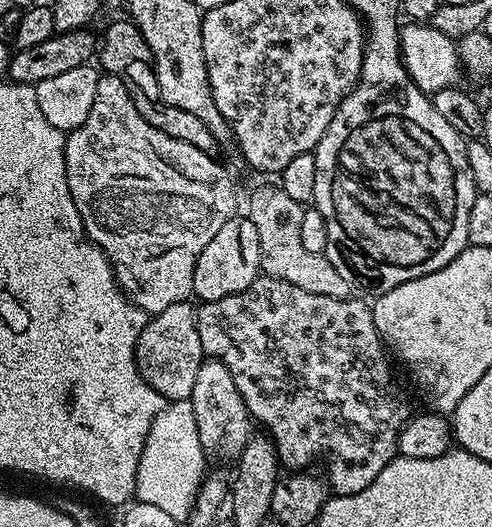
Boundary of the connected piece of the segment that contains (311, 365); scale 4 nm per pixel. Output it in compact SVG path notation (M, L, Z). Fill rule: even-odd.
M261 274L246 289L242 289L230 297L222 297L218 301L201 302L199 306L195 308L196 324L198 325L198 338L202 340L205 356L209 359L222 361L222 365L226 365L226 369L230 369L230 373L234 377L234 385L246 405L249 416L259 426L261 423L265 427L261 428L276 444L276 456L285 468L308 469L311 468L308 466L315 459L328 455L326 482L329 488L336 495L349 495L350 493L362 493L362 489L366 489L366 485L370 485L374 481L374 477L378 477L378 473L382 473L382 469L386 469L386 465L390 465L390 461L397 458L400 431L410 418L410 410L408 411L408 403L404 400L399 385L392 383L392 367L388 364L390 355L374 325L372 308L367 302L364 304L362 300L355 299L355 297L335 299L322 293L312 293L306 289L298 289L298 285L290 285L290 281L282 281L274 278L273 275Z

